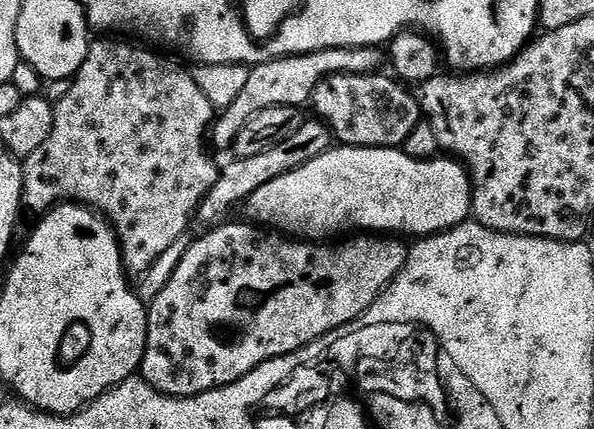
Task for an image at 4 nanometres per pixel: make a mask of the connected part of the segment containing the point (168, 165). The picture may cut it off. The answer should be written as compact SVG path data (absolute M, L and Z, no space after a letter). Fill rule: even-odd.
M100 37L97 39L100 39L97 43L96 40L89 42L86 61L82 61L78 73L67 84L67 87L69 86L68 92L60 100L58 98L55 100L54 129L50 129L50 137L46 137L46 141L42 141L42 145L38 145L38 149L34 149L34 153L30 153L23 160L23 202L27 206L29 203L30 206L36 207L39 203L49 202L48 204L51 204L53 201L71 201L89 207L99 213L108 221L120 242L120 254L124 256L125 268L135 276L134 274L140 275L143 271L150 270L183 237L184 230L188 227L188 222L194 219L194 216L199 212L200 202L204 200L206 193L210 193L214 181L220 175L218 163L215 163L200 148L203 143L206 143L206 136L209 134L214 122L214 109L210 105L206 93L202 93L202 89L198 89L192 74L187 70L184 72L182 68L175 67L172 63L167 63L160 56L163 54L157 53L152 49L139 51L138 48L131 47L131 45L136 46L131 42L117 41L112 37Z

